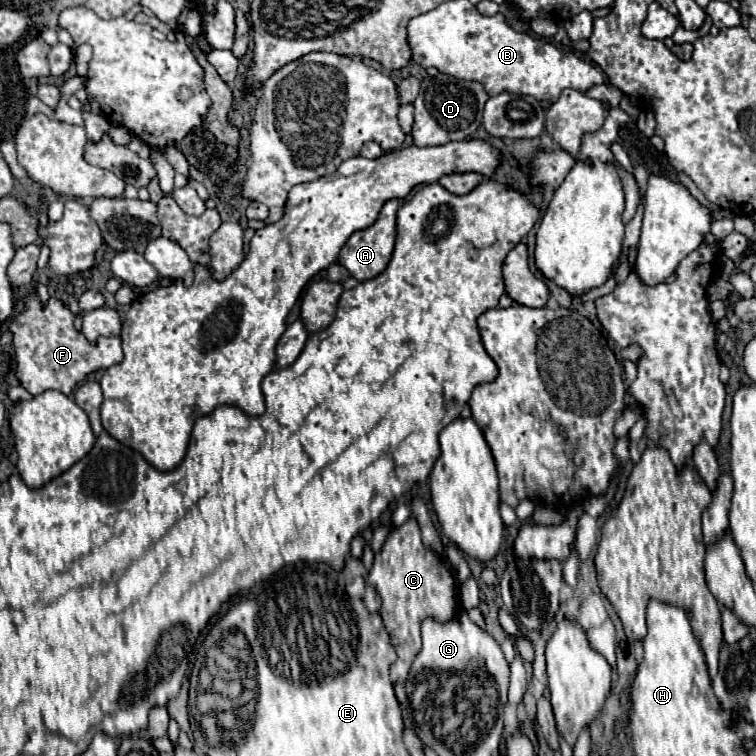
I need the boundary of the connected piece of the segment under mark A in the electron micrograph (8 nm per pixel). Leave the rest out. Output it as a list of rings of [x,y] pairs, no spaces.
[[[387,200],[379,212],[379,218],[375,220],[375,224],[371,224],[369,228],[355,232],[345,246],[341,248],[339,254],[339,264],[343,264],[351,276],[355,276],[357,280],[369,280],[377,274],[381,274],[389,262],[389,256],[393,252],[393,244],[395,244],[395,214],[399,208],[399,200]]]

